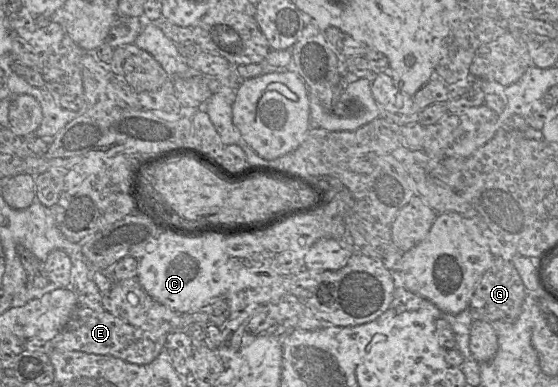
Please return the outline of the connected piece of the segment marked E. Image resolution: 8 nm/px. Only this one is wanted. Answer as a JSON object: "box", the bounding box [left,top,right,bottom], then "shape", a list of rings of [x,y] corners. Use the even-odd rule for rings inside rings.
{"box":[53,305,172,364],"shape":[[[77,305],[69,320],[53,340],[53,349],[81,351],[96,355],[110,355],[132,364],[149,364],[163,350],[172,332],[171,322],[163,322],[159,328],[139,328],[106,311],[100,306]]]}

